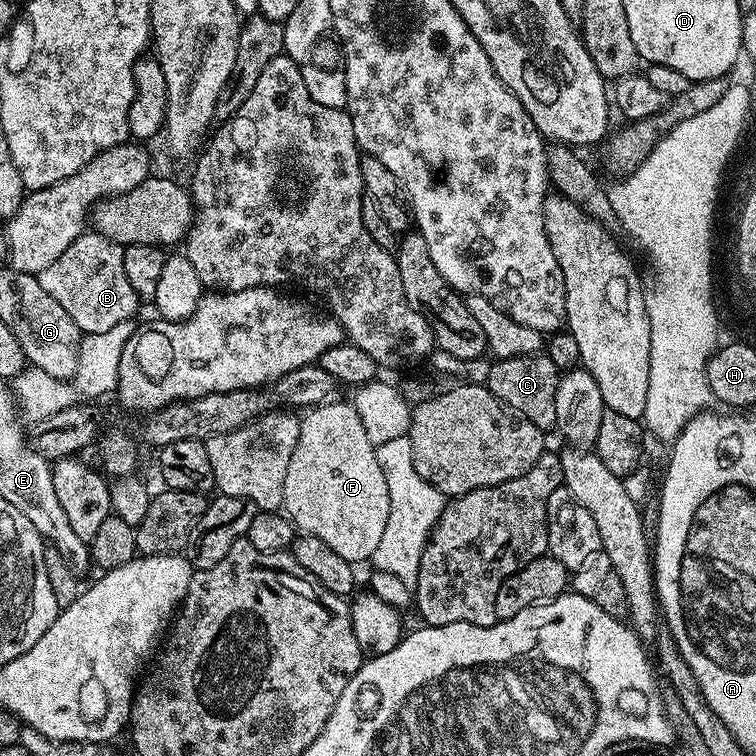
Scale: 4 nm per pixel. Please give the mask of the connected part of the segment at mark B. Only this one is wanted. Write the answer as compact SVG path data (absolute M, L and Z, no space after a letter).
M85 230L78 239L70 242L66 250L62 250L62 258L50 262L46 270L38 273L42 290L74 318L74 322L84 334L102 334L118 322L126 322L135 317L136 307L142 304L134 286L130 286L130 278L126 278L126 269L122 266L121 245L115 244L101 232Z

